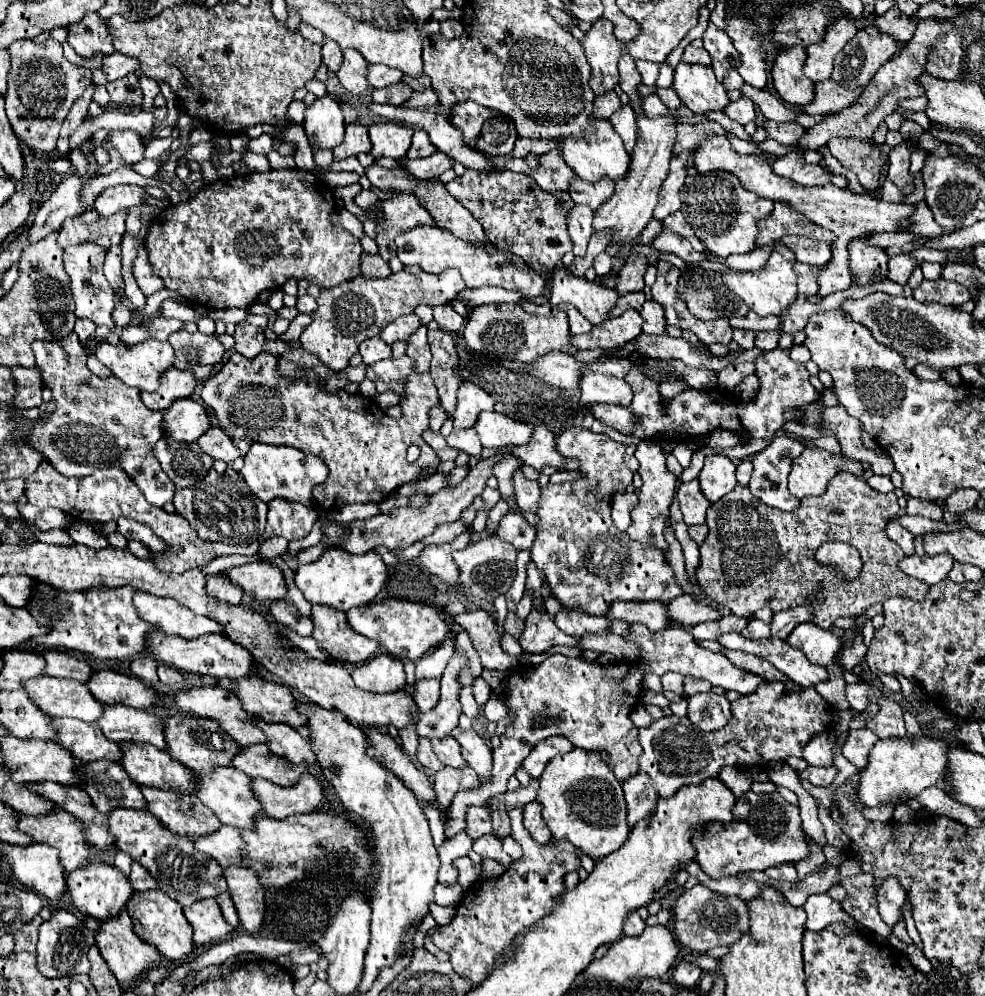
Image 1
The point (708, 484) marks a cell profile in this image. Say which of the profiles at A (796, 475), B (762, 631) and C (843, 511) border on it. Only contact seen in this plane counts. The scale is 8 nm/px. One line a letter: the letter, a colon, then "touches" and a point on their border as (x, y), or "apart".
A: apart
B: apart
C: touches (724, 495)

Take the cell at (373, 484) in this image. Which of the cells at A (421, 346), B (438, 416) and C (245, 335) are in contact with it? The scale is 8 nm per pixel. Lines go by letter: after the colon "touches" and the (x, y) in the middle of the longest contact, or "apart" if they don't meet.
A: touches (420, 372)
B: touches (428, 415)
C: touches (247, 357)

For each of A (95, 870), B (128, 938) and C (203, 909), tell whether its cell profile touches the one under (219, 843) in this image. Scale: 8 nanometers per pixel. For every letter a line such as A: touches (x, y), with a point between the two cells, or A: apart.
A: apart
B: apart
C: apart

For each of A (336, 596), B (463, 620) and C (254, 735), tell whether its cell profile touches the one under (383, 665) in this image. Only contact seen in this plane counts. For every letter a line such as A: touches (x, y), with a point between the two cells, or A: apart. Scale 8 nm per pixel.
A: apart
B: apart
C: apart

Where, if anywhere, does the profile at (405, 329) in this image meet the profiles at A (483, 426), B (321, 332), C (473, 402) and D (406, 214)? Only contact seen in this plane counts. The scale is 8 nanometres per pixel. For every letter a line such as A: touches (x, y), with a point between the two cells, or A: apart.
A: apart
B: touches (393, 321)
C: apart
D: apart

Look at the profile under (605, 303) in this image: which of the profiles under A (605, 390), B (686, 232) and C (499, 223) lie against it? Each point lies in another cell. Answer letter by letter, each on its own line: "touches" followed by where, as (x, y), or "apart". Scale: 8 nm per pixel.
A: apart
B: apart
C: touches (553, 268)

